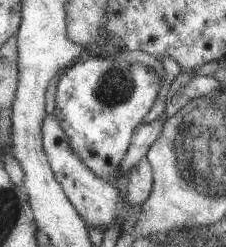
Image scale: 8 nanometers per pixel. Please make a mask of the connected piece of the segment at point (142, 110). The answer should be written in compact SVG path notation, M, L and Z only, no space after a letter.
M89 56L85 61L75 62L65 70L57 83L56 106L54 115L60 120L67 133L73 152L81 157L81 160L107 182L119 185L121 182L119 171L124 156L131 148L135 135L135 129L144 121L144 117L154 107L154 101L160 93L161 77L150 73L148 66L126 63L126 61L98 59Z

